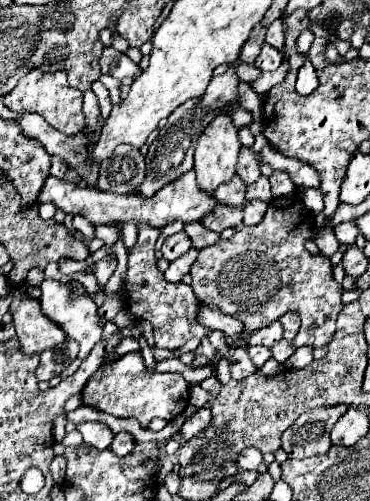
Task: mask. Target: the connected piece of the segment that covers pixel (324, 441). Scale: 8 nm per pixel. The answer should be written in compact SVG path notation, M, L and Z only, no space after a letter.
M315 407L305 411L283 435L281 449L291 459L321 455L331 447L331 427L349 407Z

